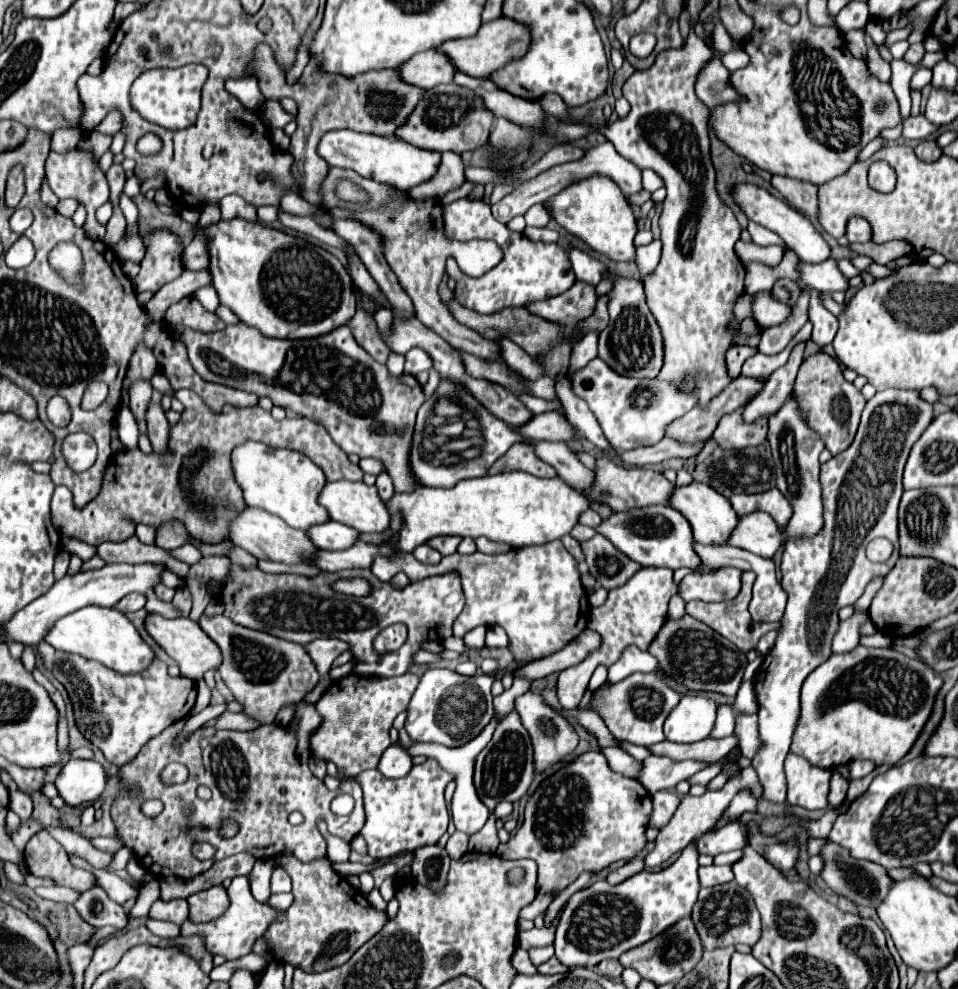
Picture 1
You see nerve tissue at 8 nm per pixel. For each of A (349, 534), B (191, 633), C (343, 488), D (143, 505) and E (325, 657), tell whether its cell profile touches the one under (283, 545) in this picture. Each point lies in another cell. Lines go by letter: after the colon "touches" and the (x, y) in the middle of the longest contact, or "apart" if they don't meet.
A: touches (311, 539)
B: apart
C: apart
D: touches (233, 520)
E: apart

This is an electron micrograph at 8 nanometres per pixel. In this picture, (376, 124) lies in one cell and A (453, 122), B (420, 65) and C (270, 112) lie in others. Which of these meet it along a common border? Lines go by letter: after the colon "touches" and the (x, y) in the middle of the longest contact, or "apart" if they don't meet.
A: touches (409, 115)
B: touches (409, 83)
C: touches (272, 99)

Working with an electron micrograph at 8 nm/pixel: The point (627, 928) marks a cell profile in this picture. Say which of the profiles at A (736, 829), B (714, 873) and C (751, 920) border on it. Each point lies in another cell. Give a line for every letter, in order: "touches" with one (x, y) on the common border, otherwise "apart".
A: touches (695, 848)
B: touches (698, 877)
C: touches (695, 902)

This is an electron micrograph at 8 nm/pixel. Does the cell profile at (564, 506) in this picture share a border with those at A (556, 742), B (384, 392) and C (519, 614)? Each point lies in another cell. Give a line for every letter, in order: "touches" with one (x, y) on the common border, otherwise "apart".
A: apart
B: touches (407, 492)
C: touches (535, 546)

